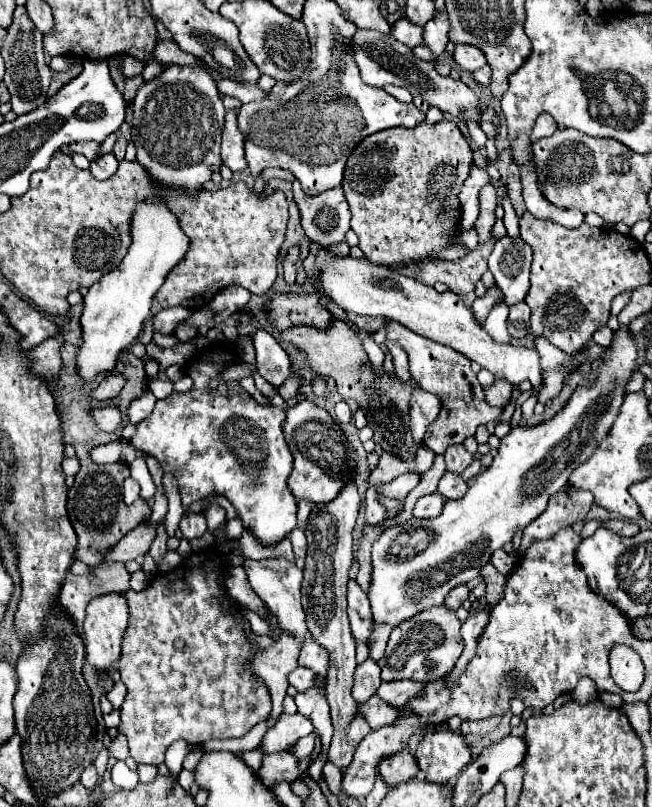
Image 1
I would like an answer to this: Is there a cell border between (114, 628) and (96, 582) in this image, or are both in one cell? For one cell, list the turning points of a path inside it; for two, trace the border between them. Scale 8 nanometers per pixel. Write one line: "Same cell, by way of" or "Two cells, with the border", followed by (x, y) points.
Two cells, with the border (83, 631), (83, 623), (86, 617), (86, 608), (94, 598), (97, 598), (102, 594), (109, 593), (124, 594)

